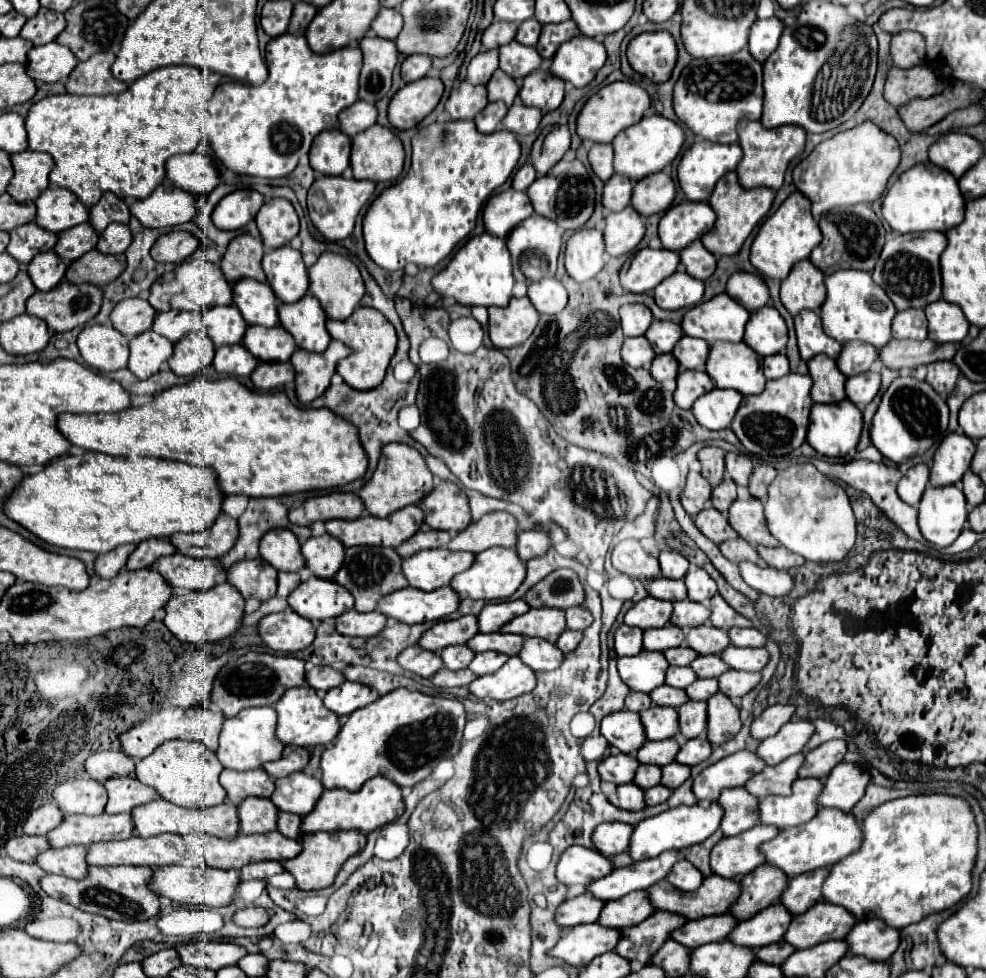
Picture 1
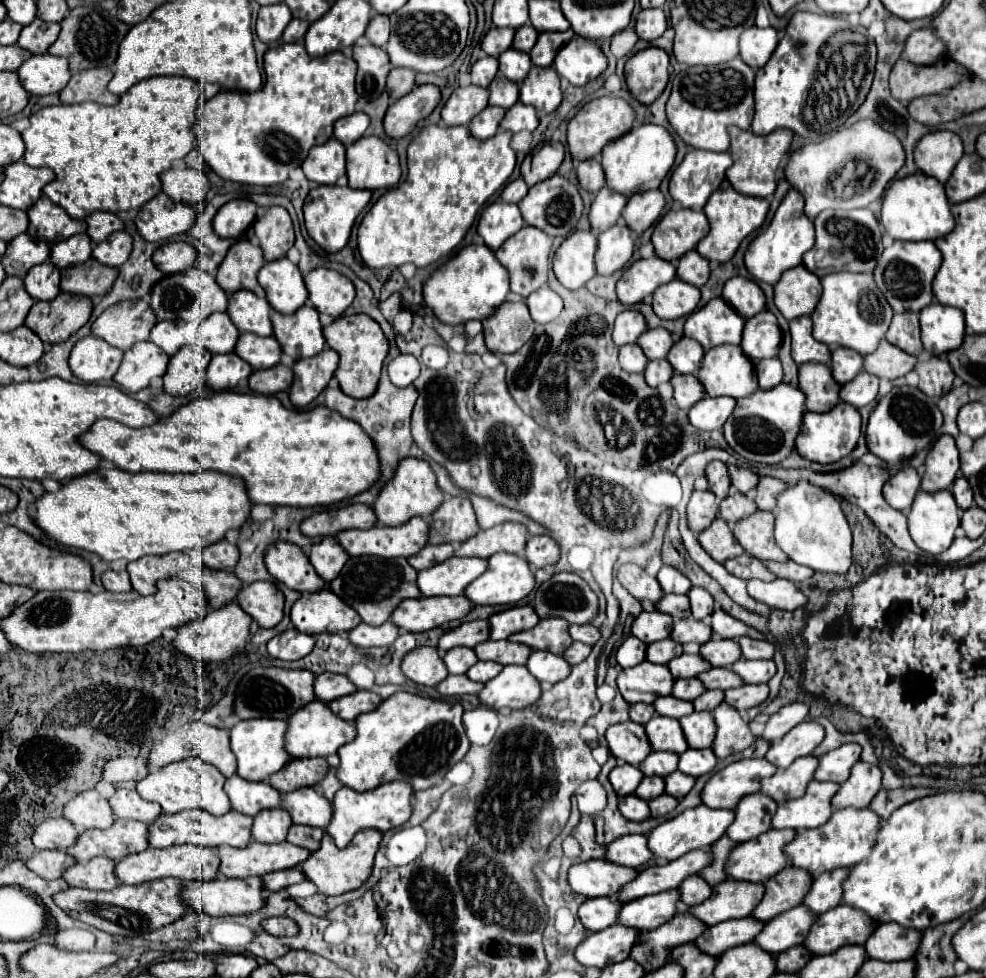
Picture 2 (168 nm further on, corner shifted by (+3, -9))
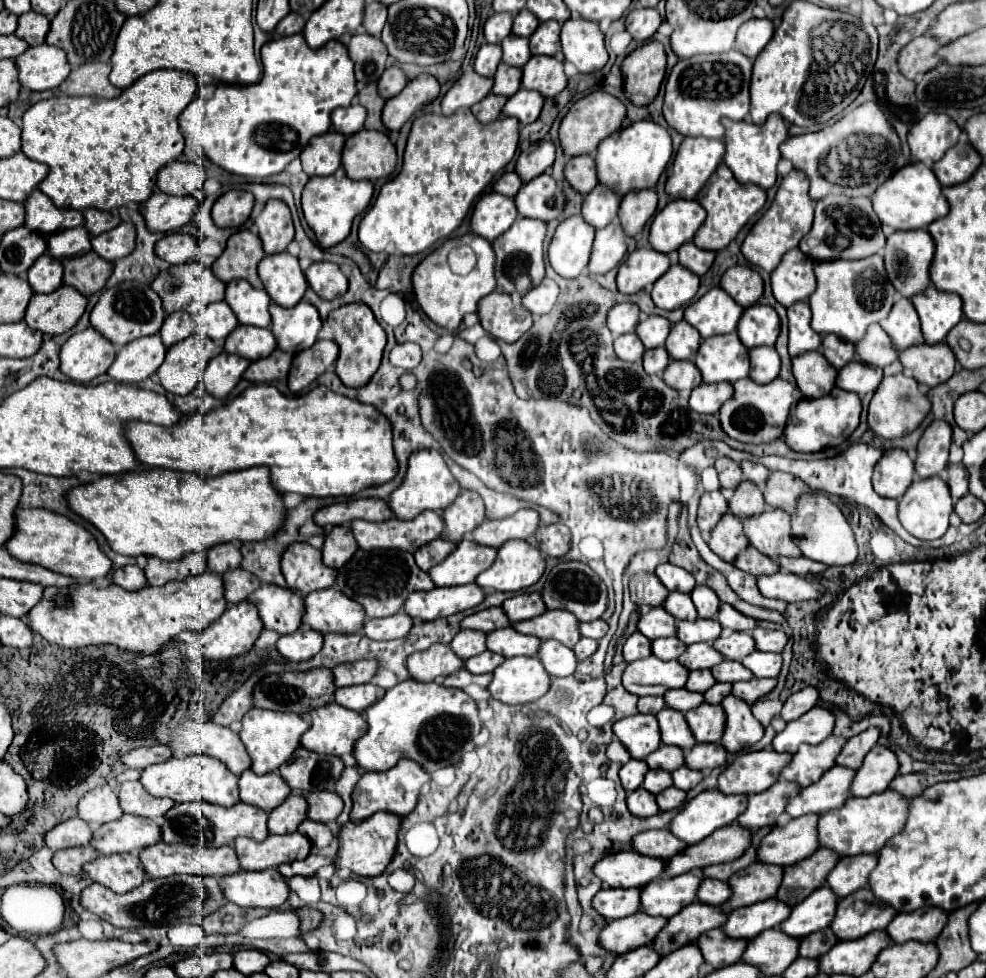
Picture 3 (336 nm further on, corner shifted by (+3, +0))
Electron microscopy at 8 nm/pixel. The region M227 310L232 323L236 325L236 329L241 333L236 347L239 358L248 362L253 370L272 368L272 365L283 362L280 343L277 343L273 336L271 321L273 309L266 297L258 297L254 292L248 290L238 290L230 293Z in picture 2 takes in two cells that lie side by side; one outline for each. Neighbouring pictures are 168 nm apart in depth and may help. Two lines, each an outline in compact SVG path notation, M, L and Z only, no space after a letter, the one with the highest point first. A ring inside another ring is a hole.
M238 290L230 293L227 310L240 333L252 333L262 337L273 335L273 309L266 297L258 297L248 290Z
M241 333L237 340L236 353L248 362L253 370L272 368L283 362L280 343L274 336L262 337L252 333Z

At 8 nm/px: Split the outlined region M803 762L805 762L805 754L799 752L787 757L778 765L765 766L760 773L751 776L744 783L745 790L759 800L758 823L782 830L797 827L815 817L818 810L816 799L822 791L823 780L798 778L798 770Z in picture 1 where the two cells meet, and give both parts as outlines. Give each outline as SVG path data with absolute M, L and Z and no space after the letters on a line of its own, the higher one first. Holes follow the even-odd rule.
M797 753L787 757L775 766L765 766L760 773L751 776L744 783L745 790L757 800L769 795L787 796L791 785L798 779L798 770L805 762L805 754Z
M798 778L787 796L769 795L759 800L758 823L763 826L790 829L807 823L818 810L816 802L823 788L823 780Z

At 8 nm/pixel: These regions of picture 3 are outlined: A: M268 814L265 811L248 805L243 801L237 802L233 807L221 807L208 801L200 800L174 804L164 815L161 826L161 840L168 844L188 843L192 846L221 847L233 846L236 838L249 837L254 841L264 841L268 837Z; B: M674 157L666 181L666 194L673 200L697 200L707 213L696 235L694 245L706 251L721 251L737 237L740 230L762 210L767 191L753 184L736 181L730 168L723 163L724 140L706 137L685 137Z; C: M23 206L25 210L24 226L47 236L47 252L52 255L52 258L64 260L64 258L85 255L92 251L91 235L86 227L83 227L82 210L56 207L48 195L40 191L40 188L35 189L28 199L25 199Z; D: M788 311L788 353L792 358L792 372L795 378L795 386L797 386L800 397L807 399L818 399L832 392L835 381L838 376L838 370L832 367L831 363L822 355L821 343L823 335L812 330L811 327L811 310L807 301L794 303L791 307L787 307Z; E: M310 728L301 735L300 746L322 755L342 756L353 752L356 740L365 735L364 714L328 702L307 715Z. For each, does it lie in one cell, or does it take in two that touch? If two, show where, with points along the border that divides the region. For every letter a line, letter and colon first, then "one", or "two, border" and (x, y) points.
A: one
B: two, border (722, 162), (697, 192), (696, 199)
C: two, border (82, 225), (79, 224), (71, 228), (57, 230), (47, 236)
D: two, border (819, 351), (809, 350), (792, 358)
E: one

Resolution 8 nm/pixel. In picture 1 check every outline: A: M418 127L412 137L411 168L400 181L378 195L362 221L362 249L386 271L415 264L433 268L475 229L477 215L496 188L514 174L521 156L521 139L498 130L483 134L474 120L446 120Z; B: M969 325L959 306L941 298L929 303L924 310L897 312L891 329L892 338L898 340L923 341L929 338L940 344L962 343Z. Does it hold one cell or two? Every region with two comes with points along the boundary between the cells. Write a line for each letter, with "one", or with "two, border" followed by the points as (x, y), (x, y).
A: one
B: two, border (924, 310), (927, 324), (928, 337)

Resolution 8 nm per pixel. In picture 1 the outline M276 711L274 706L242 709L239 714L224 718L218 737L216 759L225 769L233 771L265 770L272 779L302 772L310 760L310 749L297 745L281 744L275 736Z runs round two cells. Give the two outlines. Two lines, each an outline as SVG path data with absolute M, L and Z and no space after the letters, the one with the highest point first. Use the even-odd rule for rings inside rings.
M262 706L242 709L239 714L224 718L218 737L216 759L225 769L249 771L260 769L269 762L282 757L284 744L275 736L276 711L274 706Z
M297 745L284 746L282 757L262 766L272 779L279 779L291 773L302 772L310 760L310 749Z

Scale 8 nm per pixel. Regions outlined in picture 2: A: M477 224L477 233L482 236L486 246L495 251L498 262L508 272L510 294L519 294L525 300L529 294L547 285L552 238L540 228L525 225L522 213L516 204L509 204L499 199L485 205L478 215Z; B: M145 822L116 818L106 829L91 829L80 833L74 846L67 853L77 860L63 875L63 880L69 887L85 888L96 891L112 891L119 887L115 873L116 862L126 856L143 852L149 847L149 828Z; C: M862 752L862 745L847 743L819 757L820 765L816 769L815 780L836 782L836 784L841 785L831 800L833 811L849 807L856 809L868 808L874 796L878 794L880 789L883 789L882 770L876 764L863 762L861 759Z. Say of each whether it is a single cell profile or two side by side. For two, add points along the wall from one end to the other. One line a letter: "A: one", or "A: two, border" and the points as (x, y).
A: two, border (525, 225), (510, 235), (494, 250)
B: two, border (116, 861), (100, 855), (83, 862), (77, 862)
C: two, border (860, 758), (850, 769), (847, 779), (840, 784)

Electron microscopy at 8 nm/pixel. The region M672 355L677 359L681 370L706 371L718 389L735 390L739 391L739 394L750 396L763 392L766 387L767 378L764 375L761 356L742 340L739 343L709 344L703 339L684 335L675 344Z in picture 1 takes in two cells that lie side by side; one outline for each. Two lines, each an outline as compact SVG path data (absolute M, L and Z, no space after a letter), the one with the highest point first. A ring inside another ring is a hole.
M684 335L675 344L672 355L677 359L681 370L706 371L710 344L703 339Z
M742 340L739 343L715 342L710 344L706 373L711 376L716 388L739 391L739 394L744 396L763 392L767 382L761 356Z

